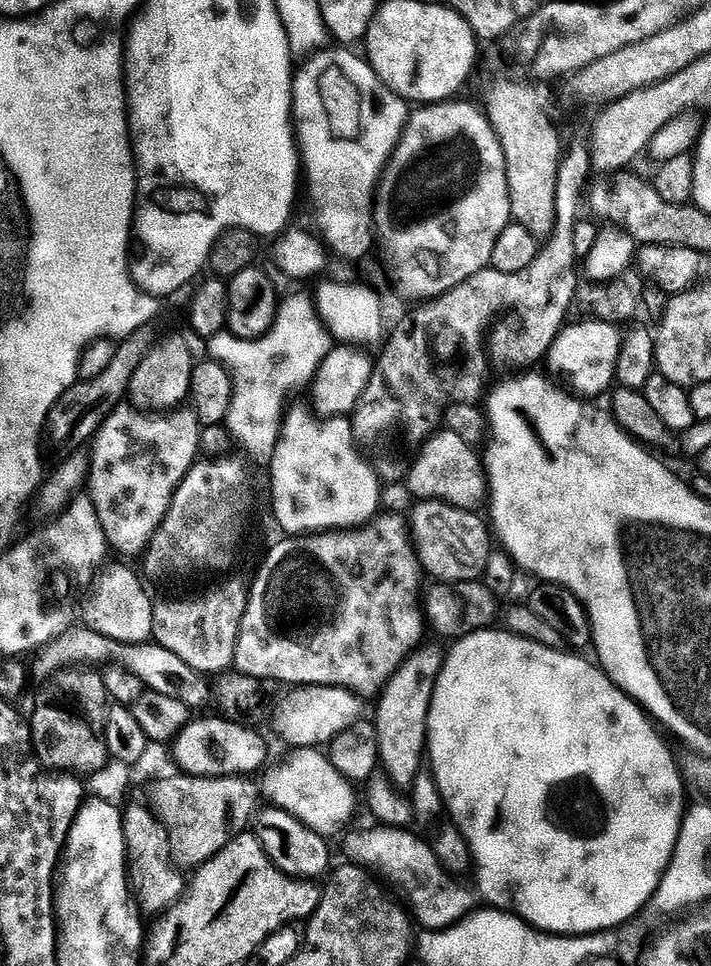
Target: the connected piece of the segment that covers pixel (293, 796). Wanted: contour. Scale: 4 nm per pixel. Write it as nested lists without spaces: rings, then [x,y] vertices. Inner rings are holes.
[[[299,748],[284,763],[274,767],[264,781],[264,794],[273,807],[281,808],[320,836],[332,838],[354,812],[355,787],[321,749]]]

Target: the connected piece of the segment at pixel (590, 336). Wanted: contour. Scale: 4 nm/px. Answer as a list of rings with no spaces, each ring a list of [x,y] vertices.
[[[584,318],[581,324],[569,323],[557,334],[552,348],[547,353],[546,364],[564,376],[572,376],[571,387],[581,397],[596,398],[592,396],[598,395],[599,392],[607,393],[616,379],[616,367],[622,343],[620,330],[617,325],[595,318]]]

